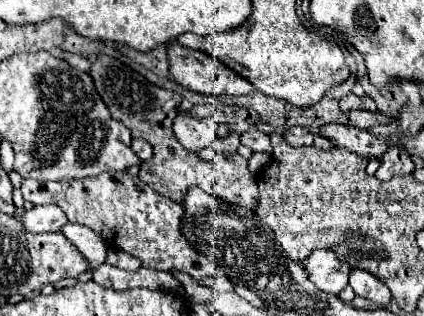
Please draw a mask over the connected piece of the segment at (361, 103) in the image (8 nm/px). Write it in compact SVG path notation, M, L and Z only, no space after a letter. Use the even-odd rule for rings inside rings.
M348 94L340 100L340 110L342 112L350 112L350 110L370 110L370 112L378 112L376 110L376 102L370 96L356 96L356 94ZM368 98L368 100L366 100Z

